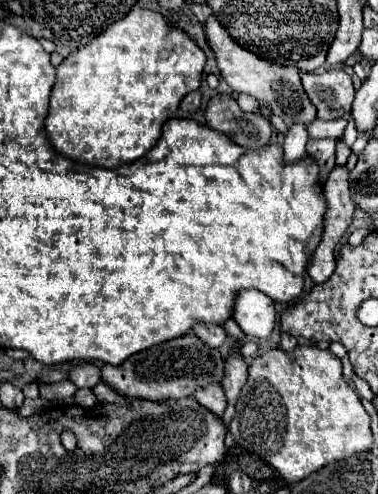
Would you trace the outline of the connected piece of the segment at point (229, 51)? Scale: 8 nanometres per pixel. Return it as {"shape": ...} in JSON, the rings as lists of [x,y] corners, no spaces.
{"shape":[[[209,16],[209,22],[201,24],[203,32],[205,32],[205,40],[209,44],[209,48],[215,54],[217,60],[217,68],[221,72],[221,76],[225,78],[225,82],[233,88],[233,92],[245,92],[253,98],[257,98],[257,102],[265,108],[271,110],[271,114],[281,116],[285,120],[287,126],[291,124],[309,124],[315,120],[315,108],[311,106],[301,80],[299,80],[299,70],[295,66],[279,66],[273,62],[267,62],[259,56],[255,56],[253,52],[245,50],[243,46],[239,46],[237,42],[233,42],[233,38],[225,32],[225,28],[213,18]]]}

